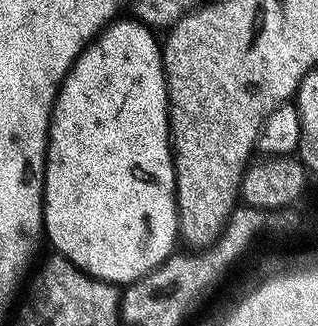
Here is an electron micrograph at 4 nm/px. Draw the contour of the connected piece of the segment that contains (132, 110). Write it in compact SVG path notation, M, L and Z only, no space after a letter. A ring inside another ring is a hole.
M118 18L85 45L77 61L65 75L57 98L53 101L53 113L49 119L49 144L45 147L45 182L43 185L43 232L53 243L52 251L66 256L71 263L80 266L88 276L105 280L108 284L128 286L135 280L152 272L158 264L174 255L173 243L178 243L177 230L177 183L173 177L173 153L169 130L169 91L165 88L165 63L161 61L163 51L154 33L136 19Z

